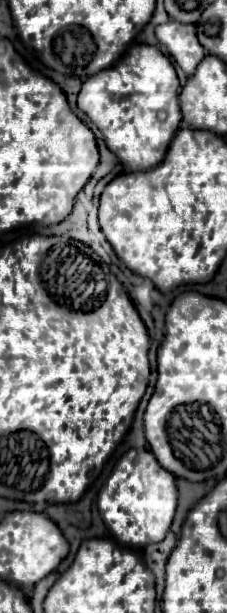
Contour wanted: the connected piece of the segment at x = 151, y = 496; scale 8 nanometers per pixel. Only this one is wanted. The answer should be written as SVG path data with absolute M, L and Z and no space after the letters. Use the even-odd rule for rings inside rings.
M128 450L112 476L106 480L98 494L98 510L104 524L114 532L116 542L130 546L146 546L152 542L162 542L170 530L174 510L176 510L176 478L164 470L150 450Z

